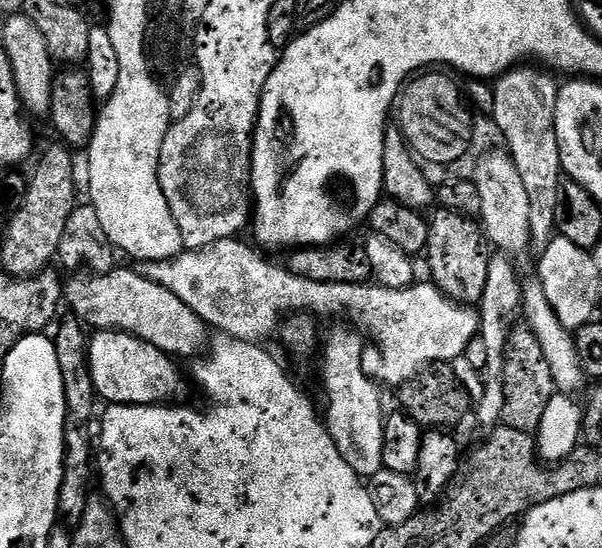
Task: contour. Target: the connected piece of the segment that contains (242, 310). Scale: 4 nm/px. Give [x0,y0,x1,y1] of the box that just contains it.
[145,238,479,385]

